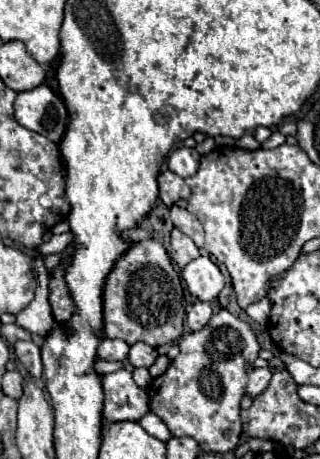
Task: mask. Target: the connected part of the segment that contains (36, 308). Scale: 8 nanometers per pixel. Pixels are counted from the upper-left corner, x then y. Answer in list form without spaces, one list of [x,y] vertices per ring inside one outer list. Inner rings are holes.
[[[34,257],[34,269],[36,269],[36,281],[38,281],[36,297],[24,311],[16,315],[16,325],[30,331],[32,335],[46,337],[54,327],[54,315],[52,315],[52,307],[48,301],[50,273],[46,271],[40,257]]]

